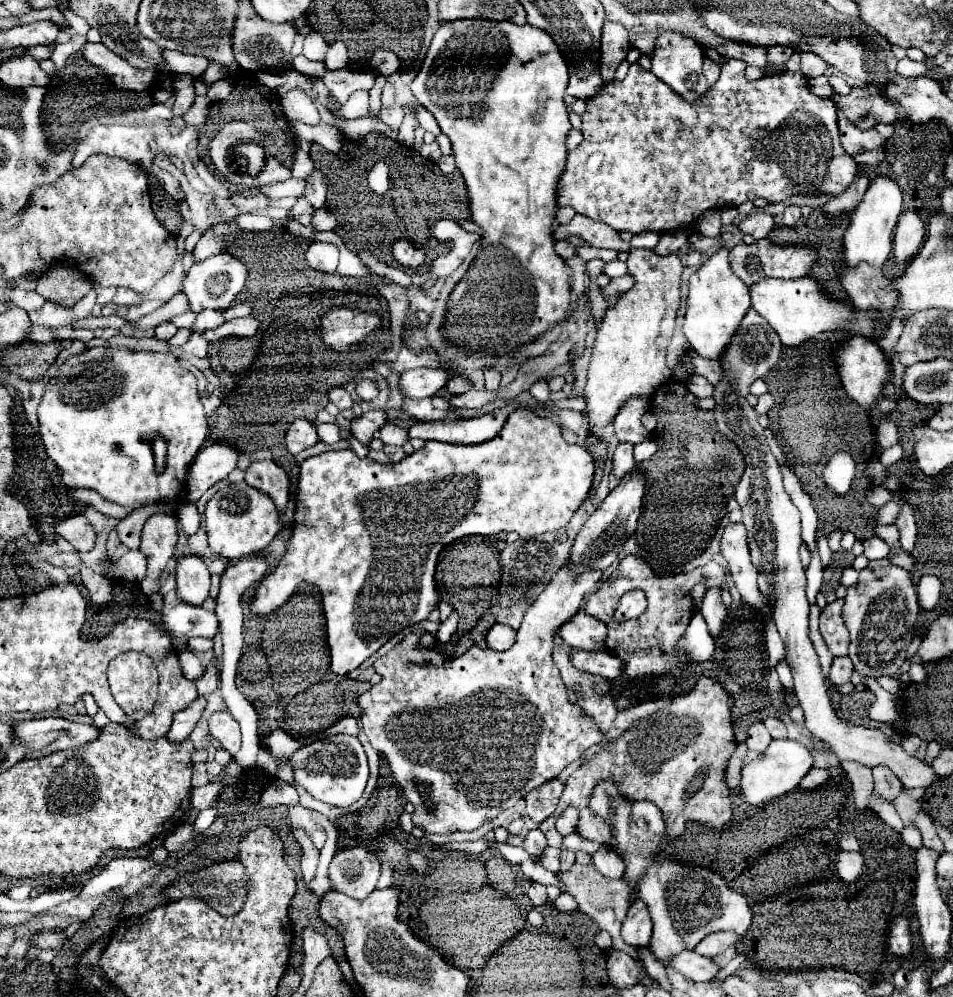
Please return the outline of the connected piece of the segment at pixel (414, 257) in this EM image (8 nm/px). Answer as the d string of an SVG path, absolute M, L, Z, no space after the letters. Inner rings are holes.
M399 239L393 245L393 255L397 259L397 263L405 265L405 267L419 267L425 263L425 253L417 247L413 247L407 239Z

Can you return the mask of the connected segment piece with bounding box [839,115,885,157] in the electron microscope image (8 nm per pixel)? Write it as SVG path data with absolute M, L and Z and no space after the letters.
M839 115L839 131L841 131L841 145L843 149L855 157L863 151L871 151L871 149L879 149L883 147L883 137L875 131L875 129L869 129L869 131L863 131L855 125L849 125L847 117Z

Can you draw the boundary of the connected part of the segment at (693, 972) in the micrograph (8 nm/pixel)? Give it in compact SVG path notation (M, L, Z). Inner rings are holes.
M683 949L675 957L671 957L671 967L691 981L709 981L719 971L719 967L715 967L709 957L699 957L689 949Z

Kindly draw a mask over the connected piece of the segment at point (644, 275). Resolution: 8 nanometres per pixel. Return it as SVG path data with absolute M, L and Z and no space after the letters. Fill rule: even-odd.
M631 249L627 267L635 277L635 287L627 291L615 307L607 309L593 343L583 395L587 399L587 421L591 427L599 429L609 425L619 413L621 405L625 405L629 399L653 395L671 377L671 369L667 367L667 347L673 337L675 319L681 305L681 259L675 253L659 257L649 249Z

